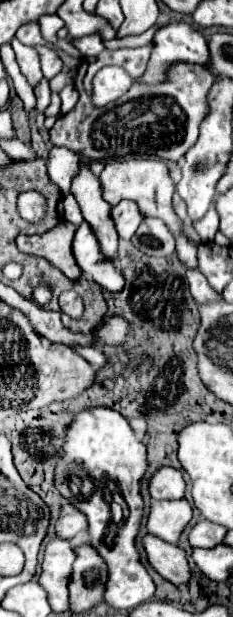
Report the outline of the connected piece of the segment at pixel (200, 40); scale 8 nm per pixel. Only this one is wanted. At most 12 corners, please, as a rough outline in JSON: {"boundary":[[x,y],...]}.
{"boundary":[[183,21],[161,25],[142,80],[163,83],[177,61],[209,65],[201,31]]}

